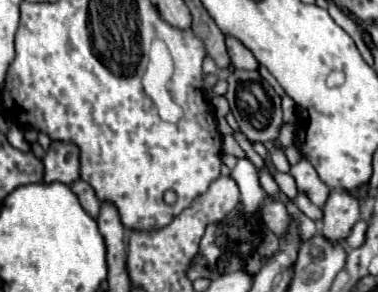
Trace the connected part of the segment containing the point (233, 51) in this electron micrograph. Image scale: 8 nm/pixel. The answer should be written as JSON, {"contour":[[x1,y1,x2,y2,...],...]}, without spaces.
{"contour":[[225,35,225,43,227,43,227,53,229,53,233,67,237,67,237,69,257,69,257,65,259,65,257,59,253,57,253,53,247,47,243,47,243,43,239,43,239,39]]}

